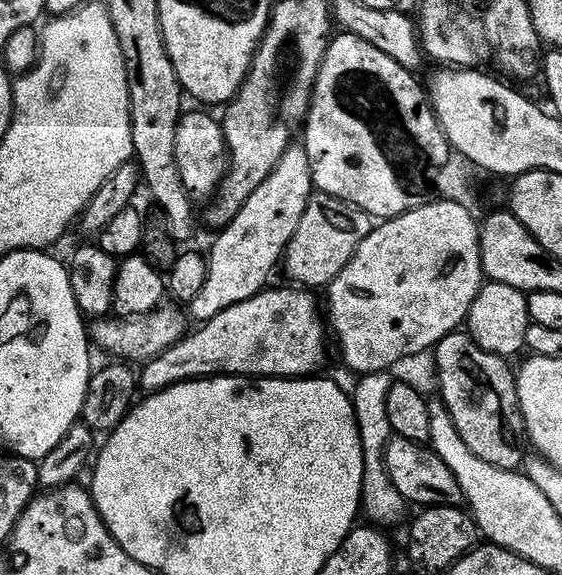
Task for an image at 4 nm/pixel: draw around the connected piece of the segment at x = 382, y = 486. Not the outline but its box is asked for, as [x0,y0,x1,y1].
[351,372,405,527]

